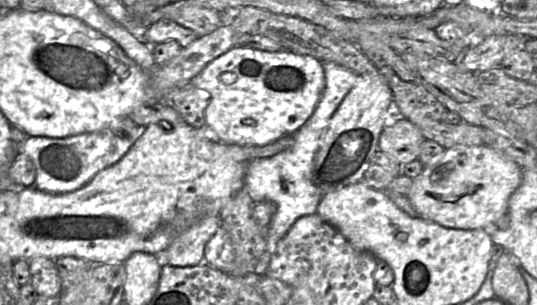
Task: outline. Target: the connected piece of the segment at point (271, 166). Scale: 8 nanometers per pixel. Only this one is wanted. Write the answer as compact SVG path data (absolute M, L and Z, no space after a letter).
M322 62L322 66L325 77L323 93L311 117L293 134L293 144L273 156L255 158L247 163L245 187L251 199L255 204L268 201L275 206L275 212L267 227L266 251L271 254L297 219L317 212L323 195L314 182L315 157L331 117L357 81L358 75L334 62Z

